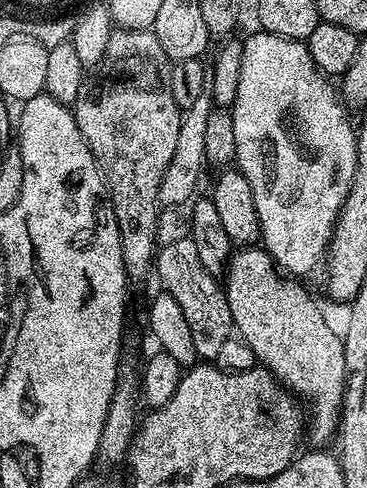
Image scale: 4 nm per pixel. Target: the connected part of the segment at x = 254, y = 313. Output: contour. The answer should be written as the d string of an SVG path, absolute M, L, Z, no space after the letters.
M242 248L237 251L231 257L229 266L226 267L224 271L224 289L226 291L226 299L228 300L228 308L232 312L232 316L234 317L233 329L235 331L238 330L242 333L242 338L244 341L250 345L250 350L255 354L257 361L261 363L261 365L265 366L267 370L270 371L271 374L274 375L275 378L278 379L279 383L289 393L295 396L301 396L303 394L304 397L307 398L308 401L311 402L310 406L310 414L308 410L308 438L311 438L312 441L315 442L315 447L322 448L326 441L329 440L330 437L334 438L336 431L340 426L340 419L342 417L342 398L346 395L346 356L344 354L344 348L342 347L344 338L341 333L338 334L336 331L330 327L330 322L328 319L322 315L322 310L320 307L314 303L314 298L309 294L308 291L305 290L304 287L301 286L301 281L295 280L293 277L284 276L283 271L280 269L277 262L274 261L273 256L265 250L264 248Z

